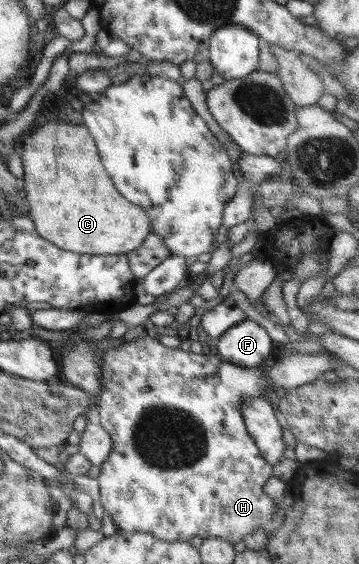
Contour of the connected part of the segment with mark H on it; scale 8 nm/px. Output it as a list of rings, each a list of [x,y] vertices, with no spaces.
[[[144,336],[138,337],[135,341],[125,342],[118,347],[108,348],[103,355],[101,364],[102,386],[100,387],[100,400],[98,407],[98,423],[112,438],[112,451],[105,457],[101,463],[100,474],[98,475],[100,503],[105,510],[105,515],[114,519],[118,529],[124,532],[136,533],[145,531],[155,535],[162,541],[186,540],[198,537],[203,538],[222,538],[231,544],[241,541],[246,535],[252,533],[259,527],[267,528],[272,524],[272,518],[275,514],[275,505],[284,502],[276,501],[268,497],[263,492],[263,487],[267,479],[272,476],[272,465],[264,459],[264,456],[254,441],[249,438],[244,418],[242,418],[242,399],[244,397],[262,397],[266,393],[274,392],[275,389],[292,390],[313,383],[316,379],[322,378],[324,372],[333,370],[340,359],[327,352],[318,352],[315,354],[299,354],[292,352],[280,360],[274,360],[272,366],[266,364],[264,371],[256,368],[242,368],[232,363],[226,362],[221,356],[198,354],[192,351],[184,351],[181,348],[166,347],[156,337]]]

